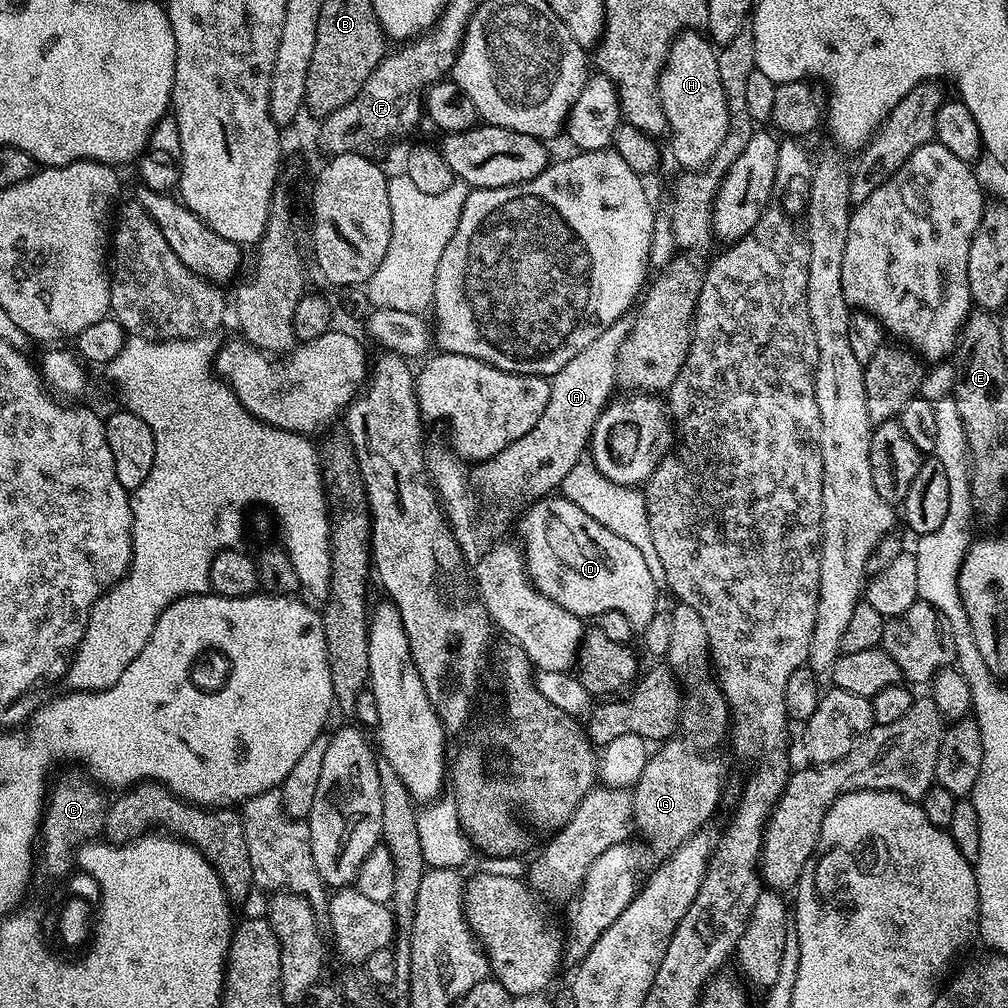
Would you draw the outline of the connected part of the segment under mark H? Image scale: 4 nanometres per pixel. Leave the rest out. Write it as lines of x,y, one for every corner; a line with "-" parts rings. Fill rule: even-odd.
685,30
672,41
668,63
660,72
658,94
672,136
673,158
684,170
708,167
728,133
728,99
718,78
718,52
707,35

